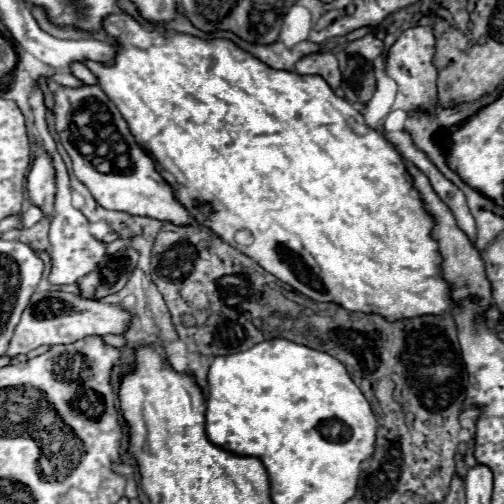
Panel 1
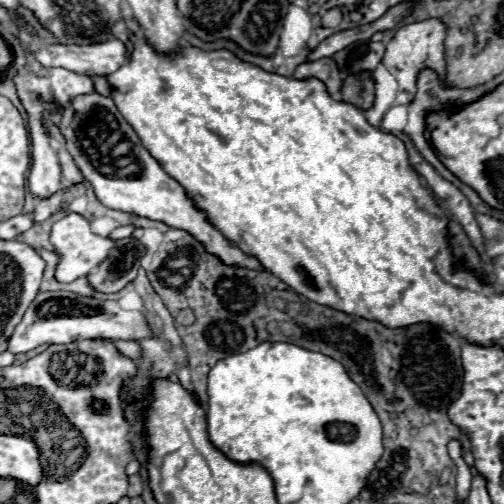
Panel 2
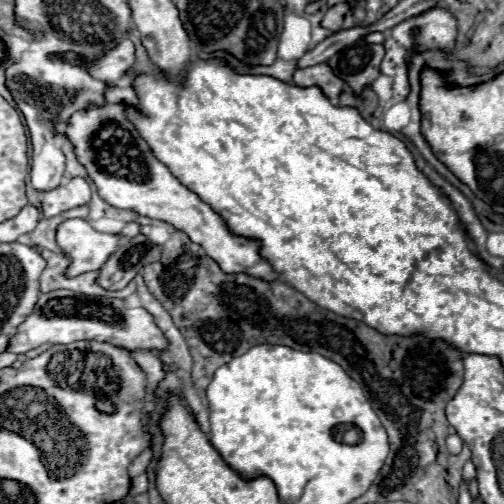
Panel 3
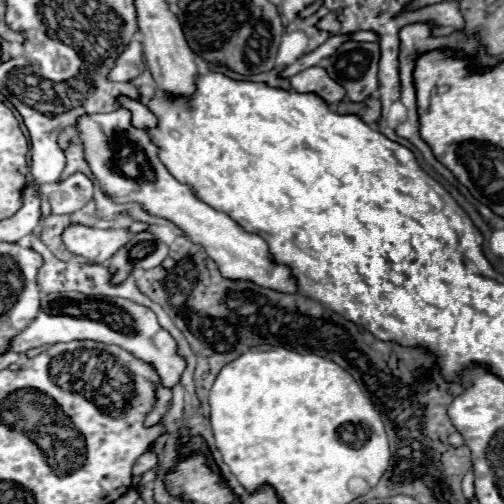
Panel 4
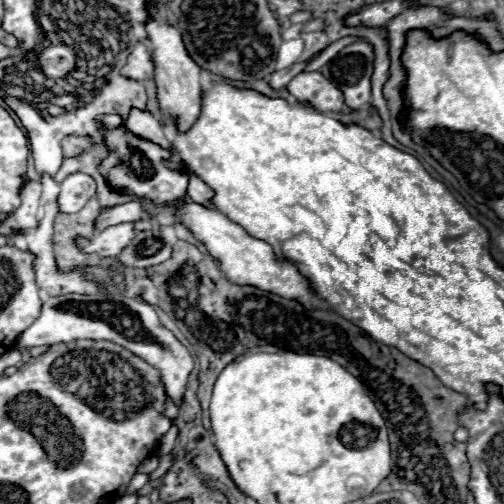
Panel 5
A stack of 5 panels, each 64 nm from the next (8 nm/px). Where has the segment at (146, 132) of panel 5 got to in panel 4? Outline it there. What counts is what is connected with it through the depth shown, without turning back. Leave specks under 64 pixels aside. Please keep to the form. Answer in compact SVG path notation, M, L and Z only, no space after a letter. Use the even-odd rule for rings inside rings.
M118 96L118 104L122 104L124 108L128 108L132 112L132 124L136 128L152 128L152 124L156 124L156 116L152 116L152 112L148 112L148 108L128 96Z

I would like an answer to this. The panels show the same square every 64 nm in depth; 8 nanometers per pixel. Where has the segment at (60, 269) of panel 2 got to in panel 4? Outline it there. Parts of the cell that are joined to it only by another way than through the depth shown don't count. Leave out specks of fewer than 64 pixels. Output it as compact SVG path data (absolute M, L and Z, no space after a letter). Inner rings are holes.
M70 224L62 232L64 246L90 264L106 264L128 238L128 230L96 230L84 224Z

